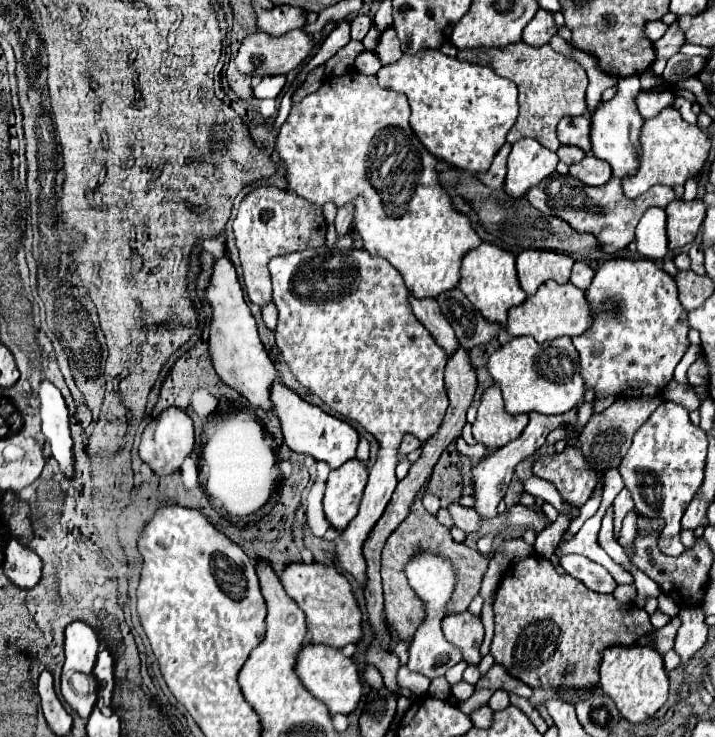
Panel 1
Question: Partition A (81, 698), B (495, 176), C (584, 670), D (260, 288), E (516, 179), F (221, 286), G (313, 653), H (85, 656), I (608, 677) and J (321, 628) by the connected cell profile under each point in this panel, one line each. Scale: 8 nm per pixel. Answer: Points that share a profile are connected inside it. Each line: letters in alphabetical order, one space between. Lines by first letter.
A H
B
C
D
E
F
G
I
J

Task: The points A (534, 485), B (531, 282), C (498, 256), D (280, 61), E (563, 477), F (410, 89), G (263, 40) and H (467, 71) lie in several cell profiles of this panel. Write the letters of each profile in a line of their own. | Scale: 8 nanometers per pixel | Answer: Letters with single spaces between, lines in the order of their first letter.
A
B
C
D G
E
F H

